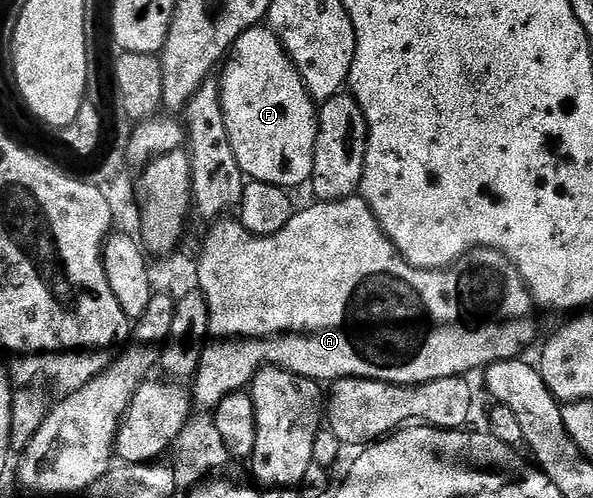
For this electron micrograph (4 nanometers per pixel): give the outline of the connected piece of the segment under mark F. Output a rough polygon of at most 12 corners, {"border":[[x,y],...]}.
{"border":[[248,28],[218,76],[245,177],[314,170],[318,104],[280,39]]}

